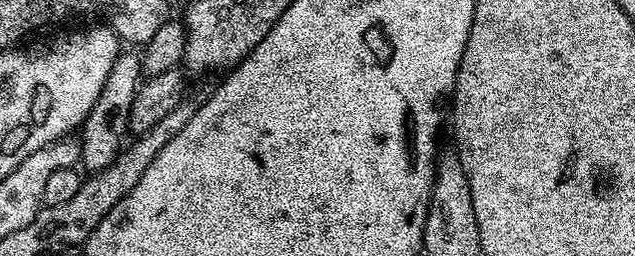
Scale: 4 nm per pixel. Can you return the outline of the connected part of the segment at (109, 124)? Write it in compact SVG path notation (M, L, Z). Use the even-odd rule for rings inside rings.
M121 51L116 56L116 62L114 67L110 67L110 75L106 75L106 83L102 87L102 95L98 95L98 103L94 103L94 107L90 111L90 115L84 120L81 137L81 149L80 149L80 165L89 174L101 173L106 167L110 167L110 163L114 163L117 153L121 152L122 144L120 140L123 139L124 133L129 132L128 116L132 110L132 104L136 98L136 91L142 84L142 57L139 52L136 51Z

